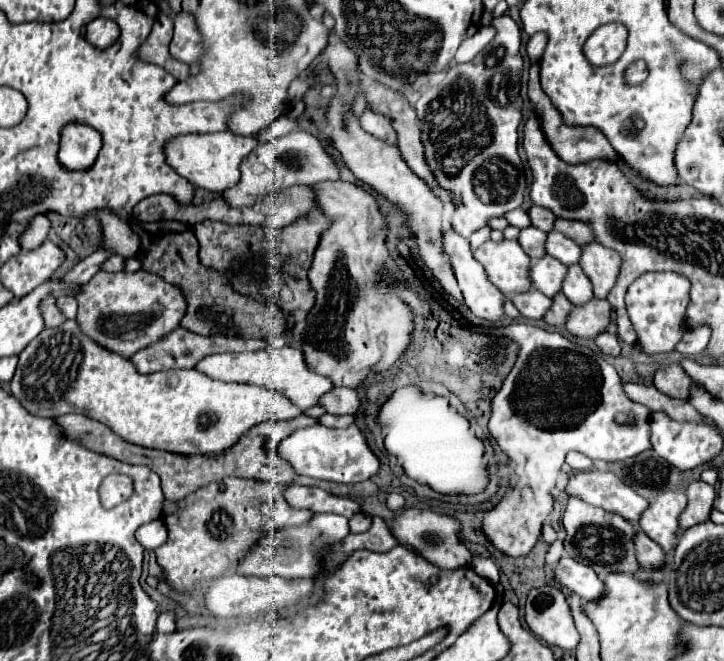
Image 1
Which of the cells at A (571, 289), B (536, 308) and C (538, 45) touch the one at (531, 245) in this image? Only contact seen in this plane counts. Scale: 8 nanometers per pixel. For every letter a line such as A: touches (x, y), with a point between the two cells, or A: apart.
A: apart
B: apart
C: apart

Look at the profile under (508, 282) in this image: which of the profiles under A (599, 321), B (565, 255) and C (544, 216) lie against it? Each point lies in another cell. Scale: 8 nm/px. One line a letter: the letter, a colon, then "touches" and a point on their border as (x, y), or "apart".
A: apart
B: apart
C: apart

